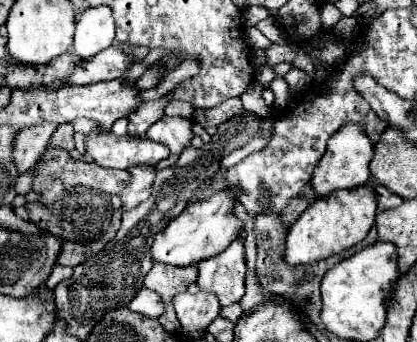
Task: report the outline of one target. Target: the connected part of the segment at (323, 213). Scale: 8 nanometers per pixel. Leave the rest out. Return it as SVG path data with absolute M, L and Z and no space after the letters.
M363 185L349 191L341 189L331 193L329 199L317 199L311 207L307 207L287 233L285 261L293 267L311 265L361 243L369 233L369 229L373 227L375 211L377 211L377 201L369 187L371 185Z

